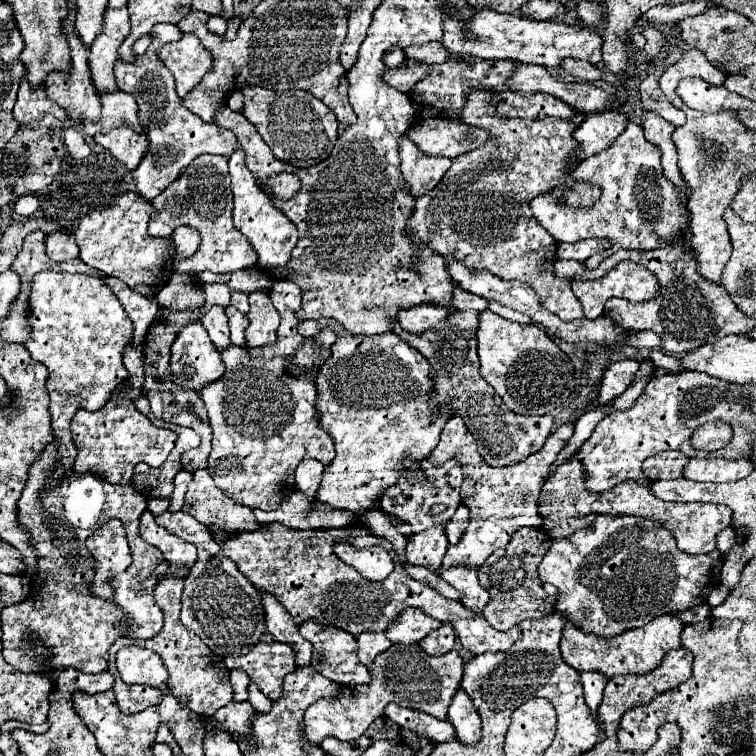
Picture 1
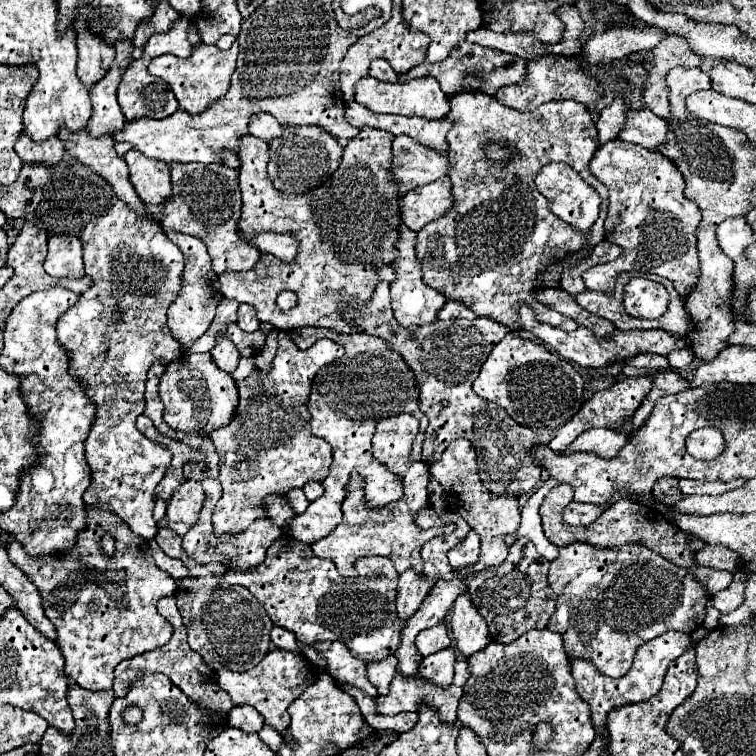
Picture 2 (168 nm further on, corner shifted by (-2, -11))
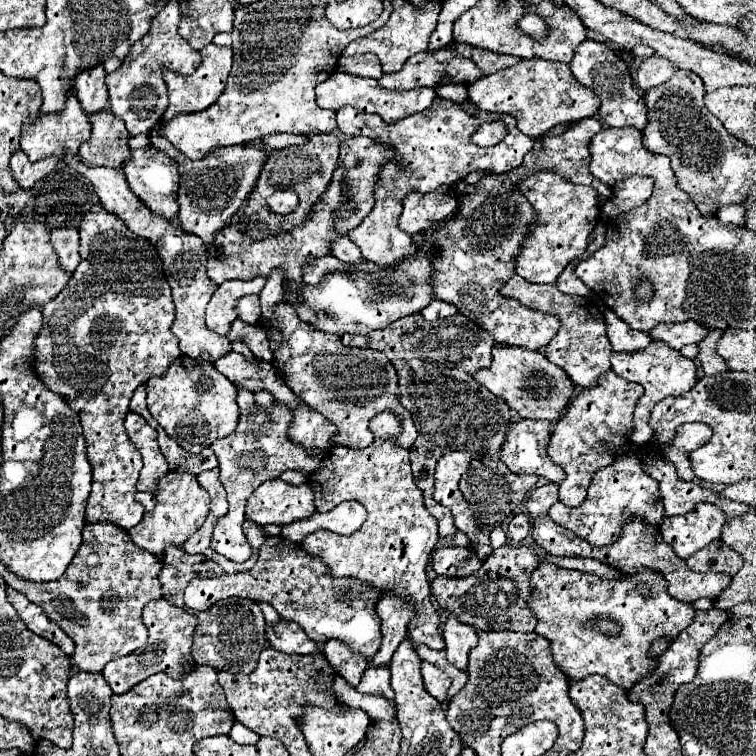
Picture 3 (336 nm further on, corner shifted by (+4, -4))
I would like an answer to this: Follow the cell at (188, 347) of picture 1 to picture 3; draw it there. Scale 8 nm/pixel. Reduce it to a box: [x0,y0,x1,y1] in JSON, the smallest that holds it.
[146,356,238,452]

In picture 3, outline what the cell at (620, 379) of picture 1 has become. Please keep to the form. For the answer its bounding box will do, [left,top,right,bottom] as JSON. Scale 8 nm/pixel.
[548,370,642,506]

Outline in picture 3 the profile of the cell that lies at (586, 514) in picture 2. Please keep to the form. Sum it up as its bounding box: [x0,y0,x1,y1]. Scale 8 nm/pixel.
[548,454,664,546]

